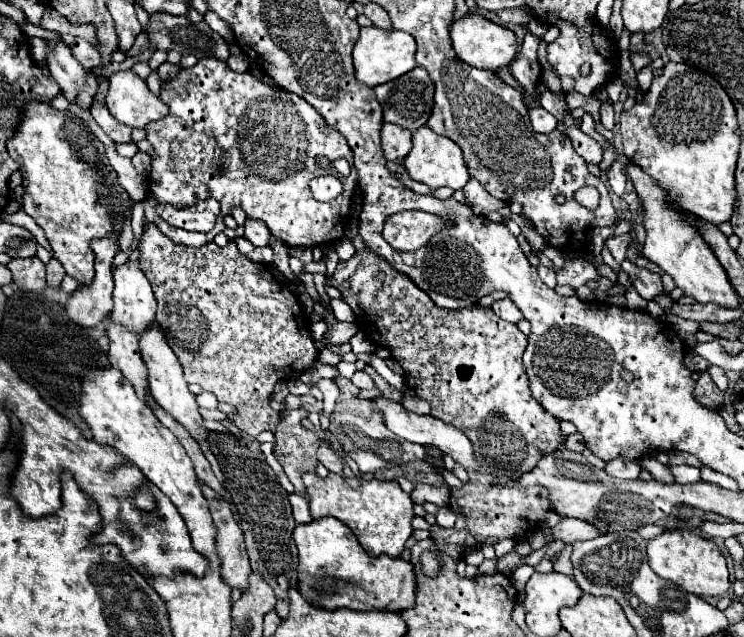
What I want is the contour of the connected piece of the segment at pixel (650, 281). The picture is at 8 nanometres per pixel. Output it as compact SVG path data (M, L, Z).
M625 259L621 267L623 267L625 273L629 273L629 275L633 277L633 287L635 287L635 291L637 291L643 299L651 301L651 299L655 299L655 297L659 297L659 295L669 295L669 291L667 291L667 289L663 287L663 283L661 283L661 275L651 273L651 271L647 271L647 269L641 269L641 267L637 267L633 261L629 261L629 259Z

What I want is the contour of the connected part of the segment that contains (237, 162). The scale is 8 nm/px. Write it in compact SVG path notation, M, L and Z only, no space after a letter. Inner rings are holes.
M213 57L199 59L199 63L191 69L181 69L177 77L163 81L159 99L169 105L167 117L149 123L145 127L147 141L153 145L151 153L151 171L147 175L149 195L145 199L145 215L143 223L153 223L165 231L165 235L183 245L205 245L205 241L213 241L217 233L225 229L223 221L217 219L215 227L208 233L189 232L180 228L167 225L155 213L155 207L161 203L171 203L175 207L189 207L201 199L217 199L221 203L221 217L229 213L231 207L243 207L249 219L263 221L271 235L283 241L287 247L315 247L323 243L335 243L343 233L351 217L351 199L357 186L357 170L354 166L353 153L335 129L325 125L325 119L309 105L305 99L279 89L271 87L251 73L235 73L231 71L225 61L217 61ZM327 157L335 161L345 157L351 165L349 177L341 177L343 193L331 203L319 203L313 199L309 191L309 181L317 175L339 175L335 167L319 167L317 159Z

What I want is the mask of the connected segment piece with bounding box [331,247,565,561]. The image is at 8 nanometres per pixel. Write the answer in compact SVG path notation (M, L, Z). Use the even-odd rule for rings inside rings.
M365 247L363 251L355 251L355 255L347 261L339 261L331 285L341 291L343 301L355 313L355 319L363 333L367 327L367 339L387 347L391 351L391 357L405 369L407 387L411 387L421 399L427 399L431 403L431 415L455 425L473 443L479 461L479 471L469 473L469 483L465 483L461 489L451 491L449 509L455 511L457 523L453 529L443 529L439 525L431 527L439 549L443 553L449 553L455 561L459 561L465 549L469 547L477 547L483 543L495 545L503 537L515 537L525 533L527 521L523 521L517 515L543 515L549 509L549 495L541 487L525 489L497 485L491 481L517 479L521 473L525 473L525 469L533 469L545 453L559 449L565 441L565 437L559 431L559 421L545 413L545 409L541 409L541 405L533 399L529 391L529 379L521 361L521 355L527 347L527 337L517 329L517 325L501 321L487 307L469 305L457 311L437 309L437 305L433 305L425 291L421 291L407 275L397 273L389 263L383 261L383 257L373 253L369 247ZM343 281L349 281L351 287L343 289Z

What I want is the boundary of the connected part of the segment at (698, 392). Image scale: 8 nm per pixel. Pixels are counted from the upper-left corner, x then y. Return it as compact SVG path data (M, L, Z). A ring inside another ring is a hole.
M701 371L693 397L697 401L701 401L701 405L711 407L711 409L719 409L723 405L723 401L725 401L725 393L715 387L715 383L713 383L713 379L711 379L711 375L707 371Z

